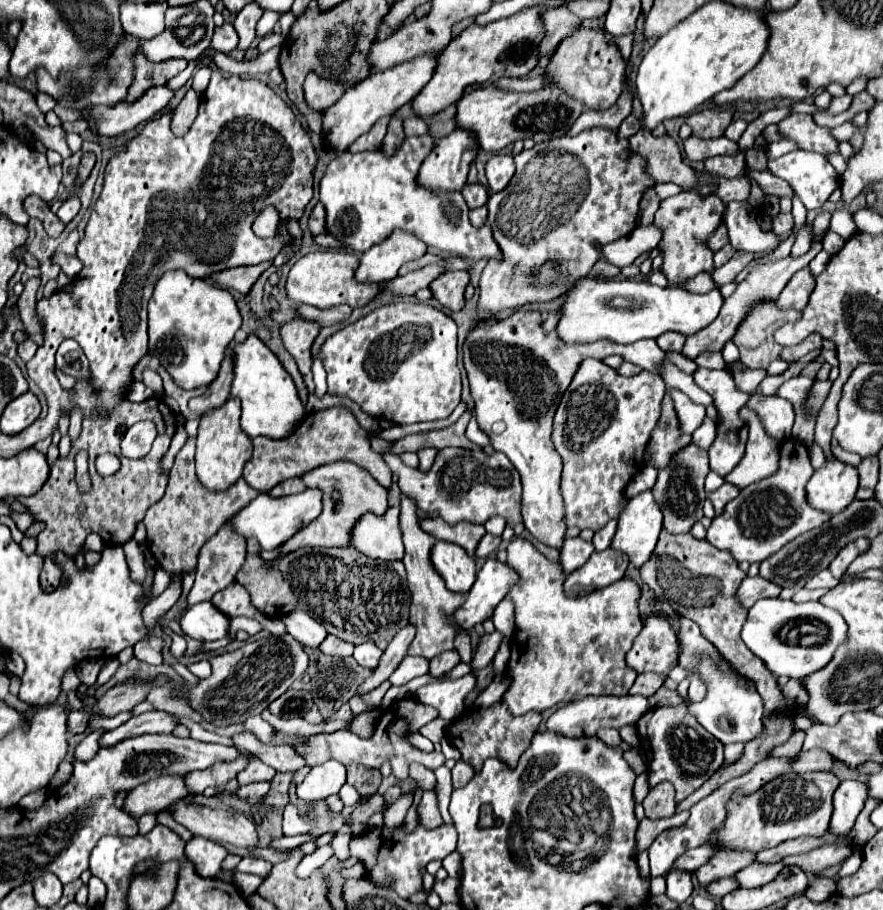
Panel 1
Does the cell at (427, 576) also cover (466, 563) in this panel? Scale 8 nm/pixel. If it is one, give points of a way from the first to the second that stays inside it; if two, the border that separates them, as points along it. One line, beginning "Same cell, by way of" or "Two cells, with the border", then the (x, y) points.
Two cells, with the border (437, 541), (432, 548), (430, 558), (434, 570), (438, 572), (439, 577), (442, 577), (448, 590), (465, 595)

